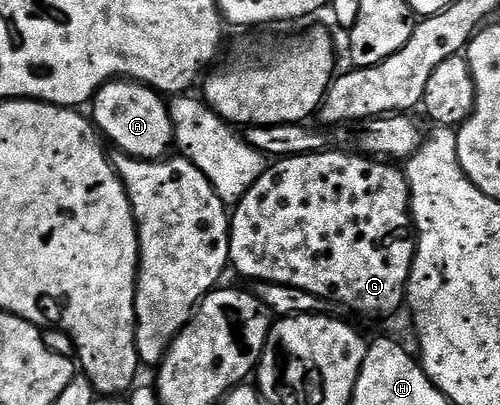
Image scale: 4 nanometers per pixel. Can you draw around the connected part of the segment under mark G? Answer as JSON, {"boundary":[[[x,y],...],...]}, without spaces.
{"boundary":[[[337,147],[331,149],[319,153],[304,153],[298,157],[280,158],[276,163],[270,164],[261,178],[247,191],[247,195],[243,195],[243,199],[236,202],[229,223],[229,259],[232,268],[234,270],[237,268],[245,277],[253,277],[254,282],[270,281],[299,287],[303,291],[311,291],[311,295],[324,297],[326,302],[338,301],[339,304],[346,305],[357,313],[366,313],[369,317],[389,317],[400,305],[402,308],[406,304],[409,272],[413,266],[415,226],[413,214],[409,211],[409,184],[404,172],[398,166],[396,169],[393,166],[396,164],[388,160],[342,151]]]}

